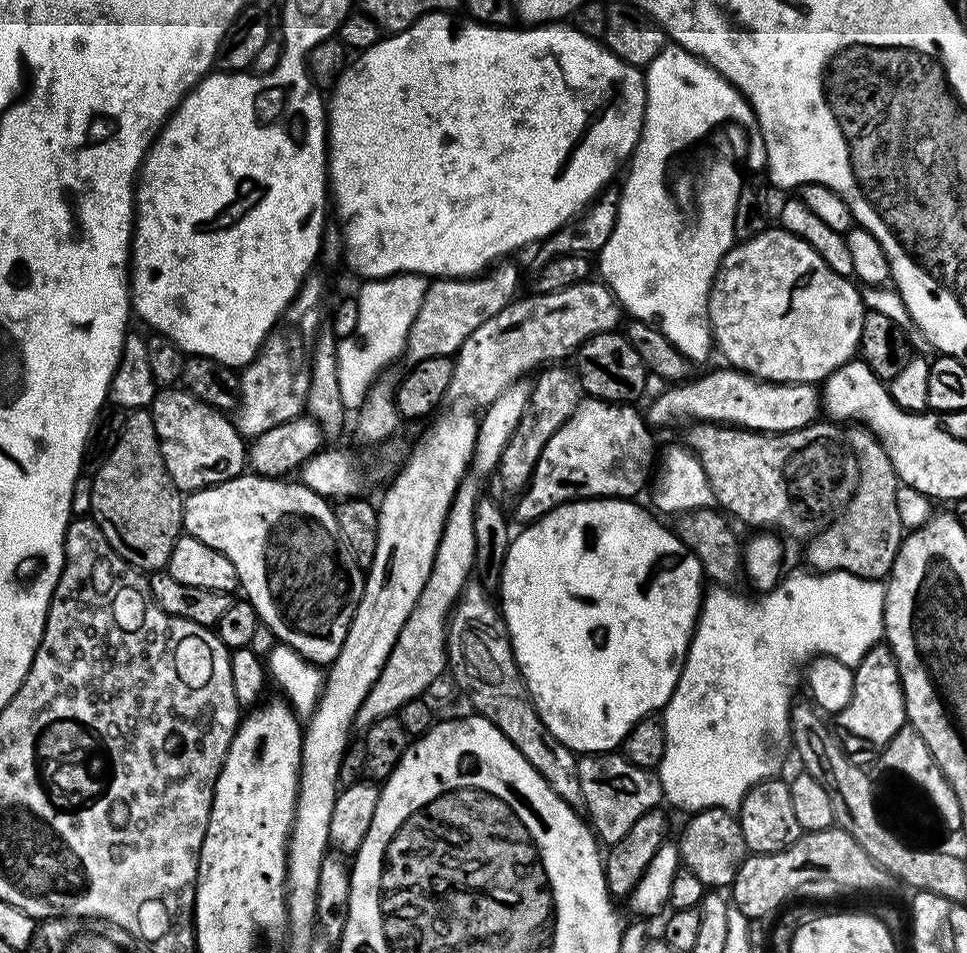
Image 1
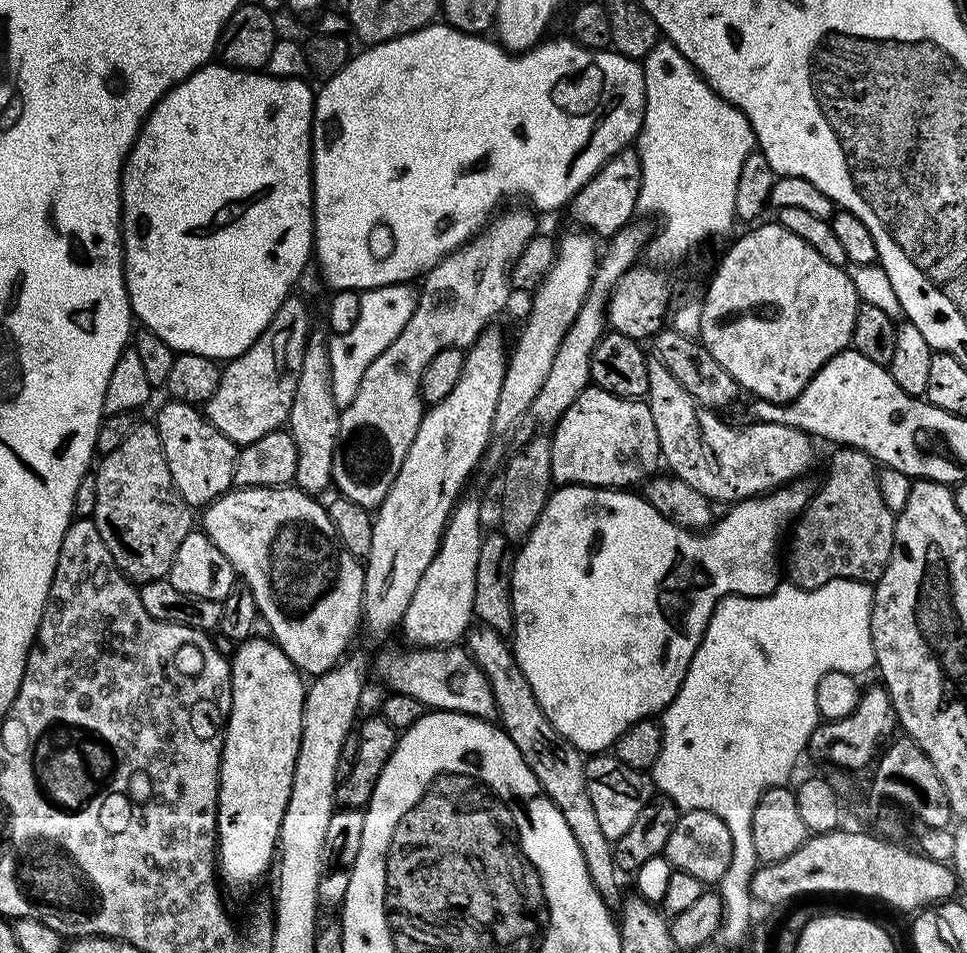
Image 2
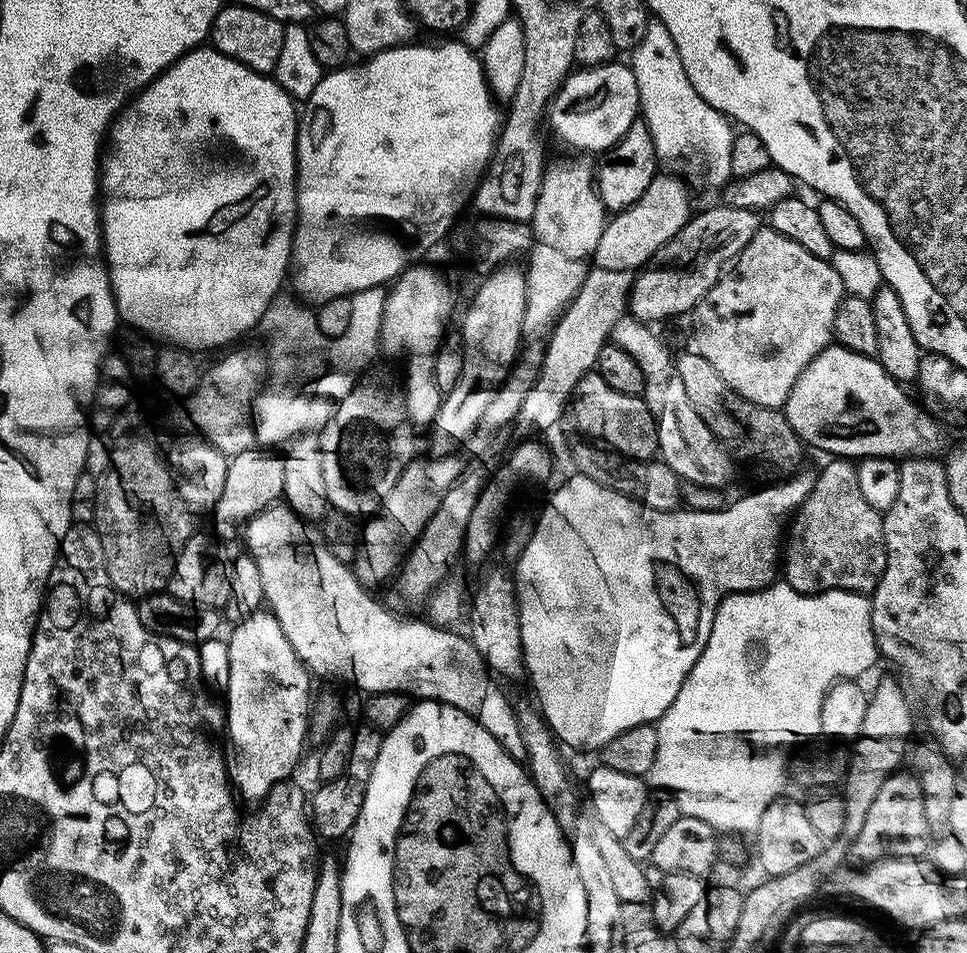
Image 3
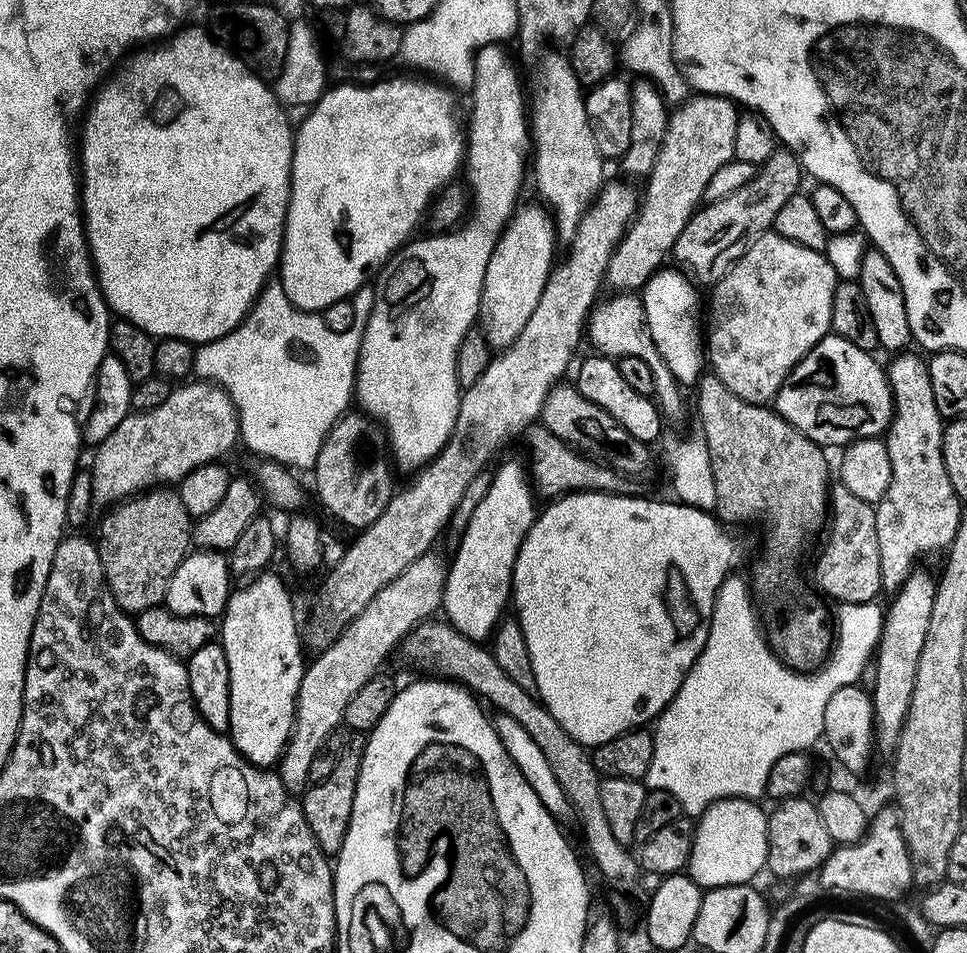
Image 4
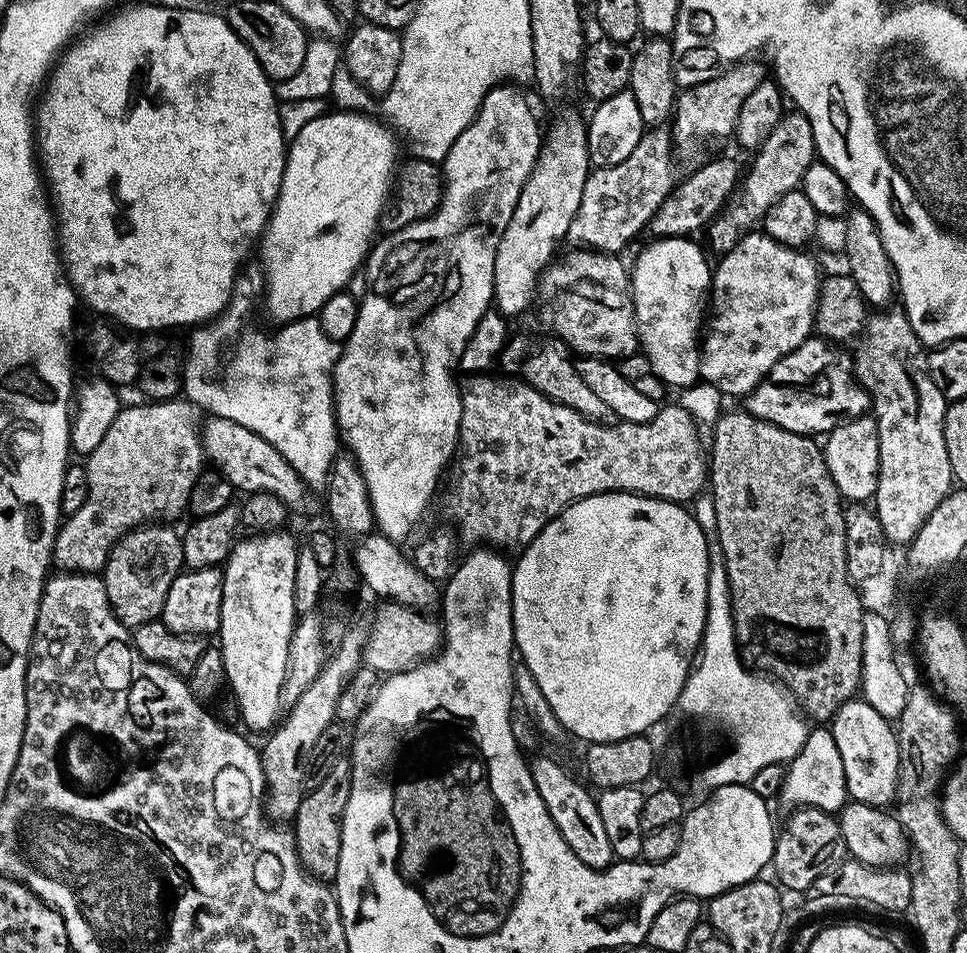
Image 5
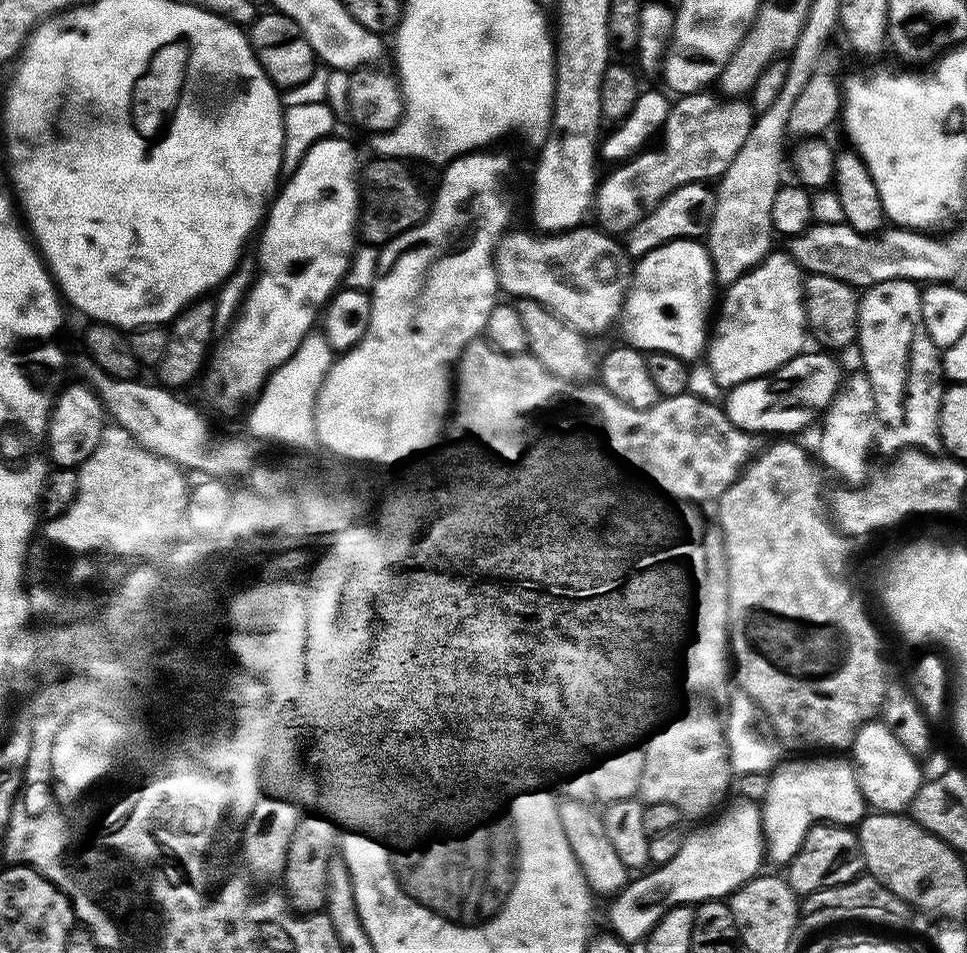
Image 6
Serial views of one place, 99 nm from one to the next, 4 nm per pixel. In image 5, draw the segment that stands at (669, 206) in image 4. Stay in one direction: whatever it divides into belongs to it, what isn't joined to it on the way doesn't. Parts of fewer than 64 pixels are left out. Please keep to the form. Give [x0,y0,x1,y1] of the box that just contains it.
[670,62,766,152]

